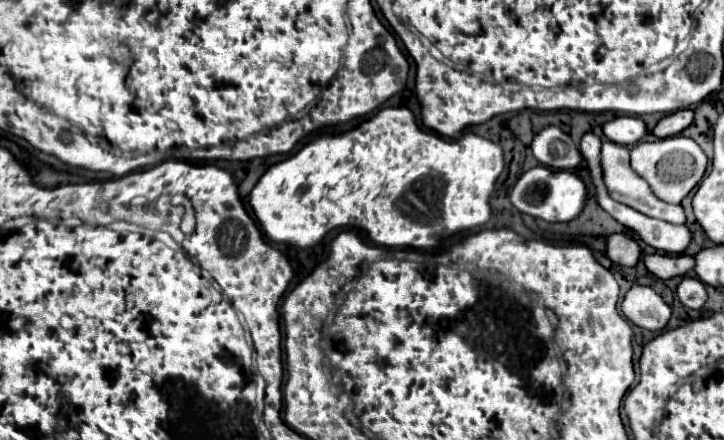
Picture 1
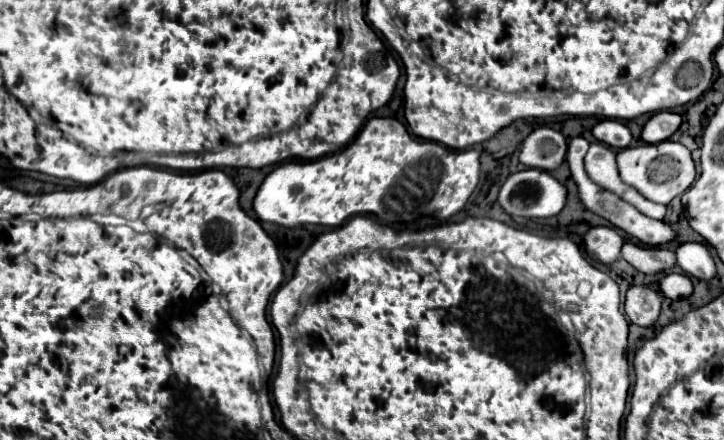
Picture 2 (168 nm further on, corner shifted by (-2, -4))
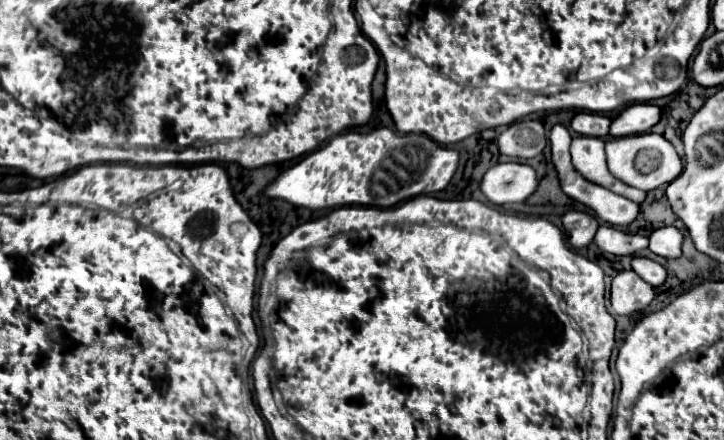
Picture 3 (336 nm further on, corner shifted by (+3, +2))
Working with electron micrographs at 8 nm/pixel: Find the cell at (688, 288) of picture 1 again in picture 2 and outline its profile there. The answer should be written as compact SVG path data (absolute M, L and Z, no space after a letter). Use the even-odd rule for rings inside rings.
M666 273L660 279L660 291L668 297L668 299L680 299L680 297L690 297L692 295L692 281L686 275L678 275L678 273Z

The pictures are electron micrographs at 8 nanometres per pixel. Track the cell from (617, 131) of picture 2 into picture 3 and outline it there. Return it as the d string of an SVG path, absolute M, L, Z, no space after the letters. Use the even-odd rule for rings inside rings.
M577 113L571 121L571 129L579 135L607 137L611 129L611 119L599 113Z

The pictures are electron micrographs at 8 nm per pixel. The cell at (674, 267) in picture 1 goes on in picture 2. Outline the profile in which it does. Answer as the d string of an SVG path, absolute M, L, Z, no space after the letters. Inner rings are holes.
M624 243L620 251L622 259L628 261L638 271L652 275L658 271L668 271L674 267L674 253L668 249L654 249L654 247L638 247L634 243Z

